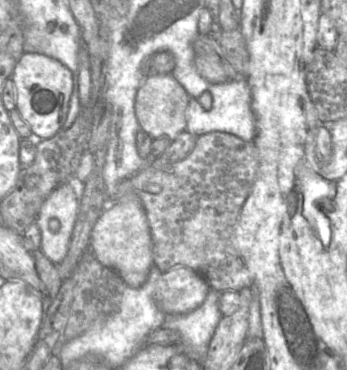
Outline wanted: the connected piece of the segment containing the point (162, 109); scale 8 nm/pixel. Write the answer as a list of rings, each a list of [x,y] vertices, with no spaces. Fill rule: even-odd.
[[[171,73],[146,77],[135,98],[135,114],[140,130],[146,132],[152,139],[167,138],[173,141],[186,130],[185,111],[188,102],[187,92]]]

